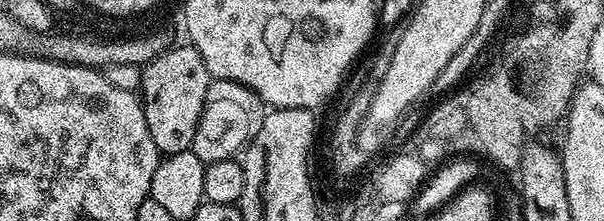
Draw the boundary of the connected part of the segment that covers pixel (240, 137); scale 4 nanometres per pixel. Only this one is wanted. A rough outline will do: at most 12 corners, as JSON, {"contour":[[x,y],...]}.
{"contour":[[214,79],[190,150],[233,159],[259,133],[267,104],[243,83]]}

